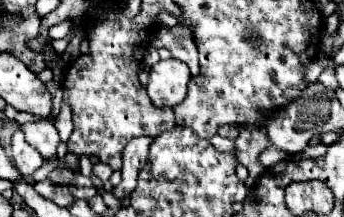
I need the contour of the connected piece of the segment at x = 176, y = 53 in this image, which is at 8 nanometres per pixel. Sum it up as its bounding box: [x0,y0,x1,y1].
[153,24,199,76]

